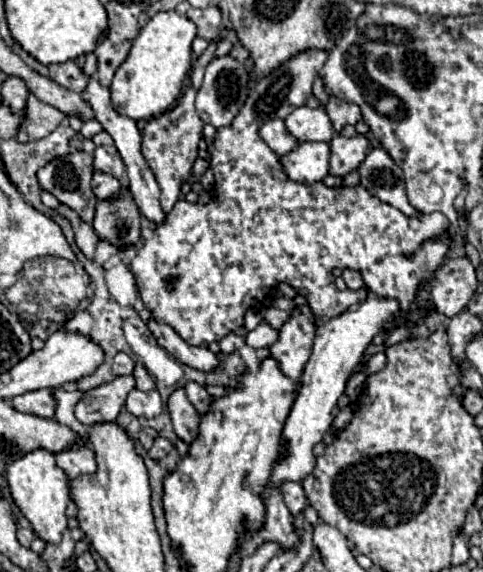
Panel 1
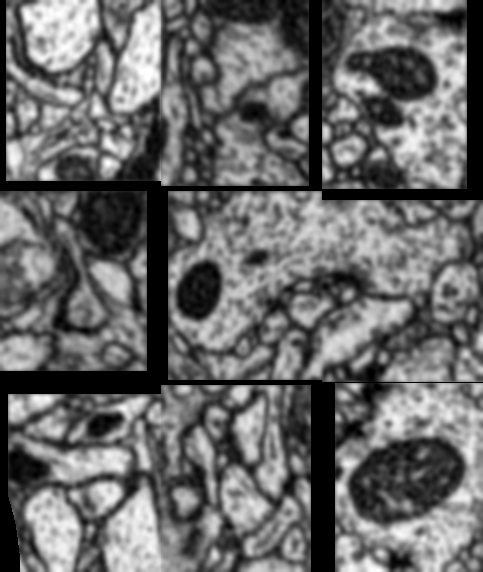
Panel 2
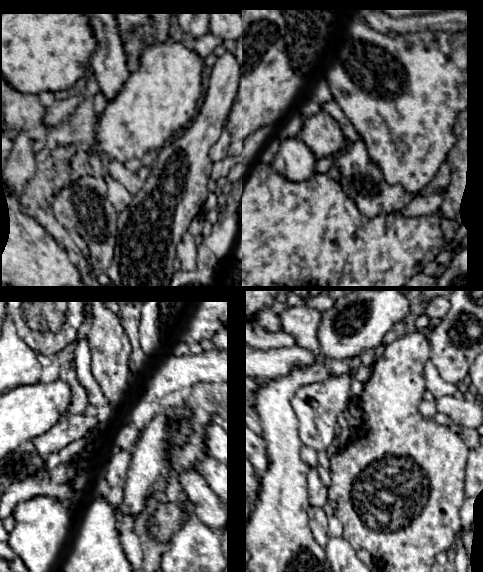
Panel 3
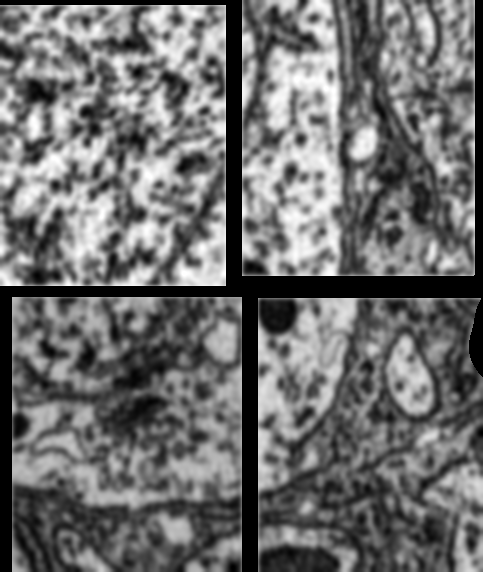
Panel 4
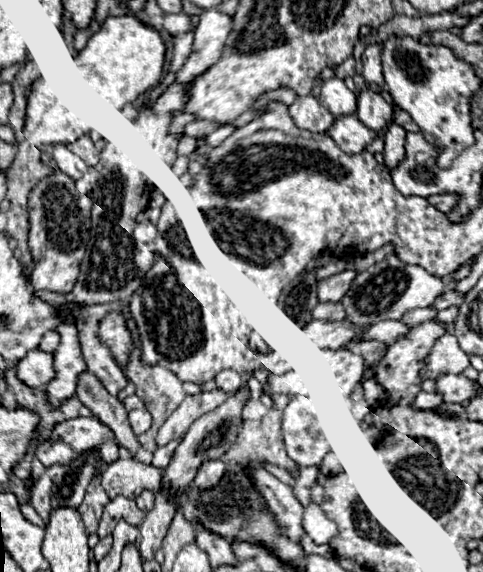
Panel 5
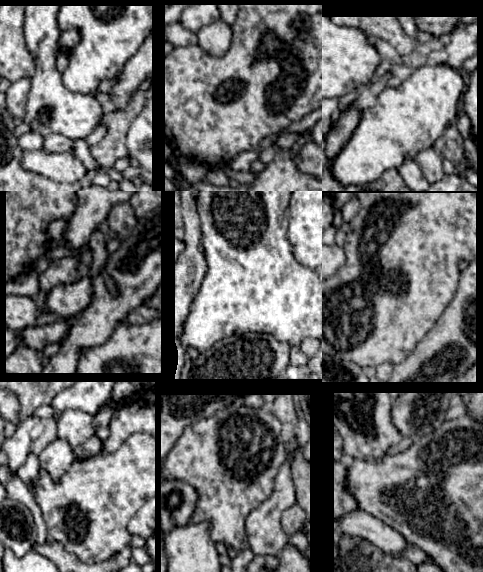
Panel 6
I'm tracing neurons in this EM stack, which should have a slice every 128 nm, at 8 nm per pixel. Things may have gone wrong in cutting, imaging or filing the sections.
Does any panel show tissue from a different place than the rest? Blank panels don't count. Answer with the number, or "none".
4

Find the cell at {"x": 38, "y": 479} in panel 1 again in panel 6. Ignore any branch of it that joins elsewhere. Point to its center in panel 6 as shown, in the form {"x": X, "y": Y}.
{"x": 194, "y": 564}

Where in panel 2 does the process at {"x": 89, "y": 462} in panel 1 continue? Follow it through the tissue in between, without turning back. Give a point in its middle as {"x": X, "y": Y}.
{"x": 95, "y": 501}

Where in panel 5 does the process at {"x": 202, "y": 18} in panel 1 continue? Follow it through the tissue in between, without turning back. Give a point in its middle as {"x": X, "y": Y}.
{"x": 178, "y": 24}

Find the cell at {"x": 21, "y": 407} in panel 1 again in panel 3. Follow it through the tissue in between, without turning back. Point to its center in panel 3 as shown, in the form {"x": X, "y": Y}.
{"x": 68, "y": 430}

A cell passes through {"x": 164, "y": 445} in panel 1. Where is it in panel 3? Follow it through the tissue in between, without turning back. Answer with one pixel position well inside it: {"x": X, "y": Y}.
{"x": 118, "y": 468}

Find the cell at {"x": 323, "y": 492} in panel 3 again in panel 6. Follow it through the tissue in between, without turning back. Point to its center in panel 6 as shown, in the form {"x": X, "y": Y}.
{"x": 34, "y": 435}

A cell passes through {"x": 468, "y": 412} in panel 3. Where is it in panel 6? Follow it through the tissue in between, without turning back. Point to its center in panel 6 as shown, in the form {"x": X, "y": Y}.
{"x": 76, "y": 428}

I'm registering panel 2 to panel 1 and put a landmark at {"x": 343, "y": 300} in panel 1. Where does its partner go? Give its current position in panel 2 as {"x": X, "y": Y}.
{"x": 336, "y": 303}

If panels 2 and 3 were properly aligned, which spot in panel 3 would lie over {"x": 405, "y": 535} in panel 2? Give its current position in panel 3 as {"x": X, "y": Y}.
{"x": 385, "y": 550}

